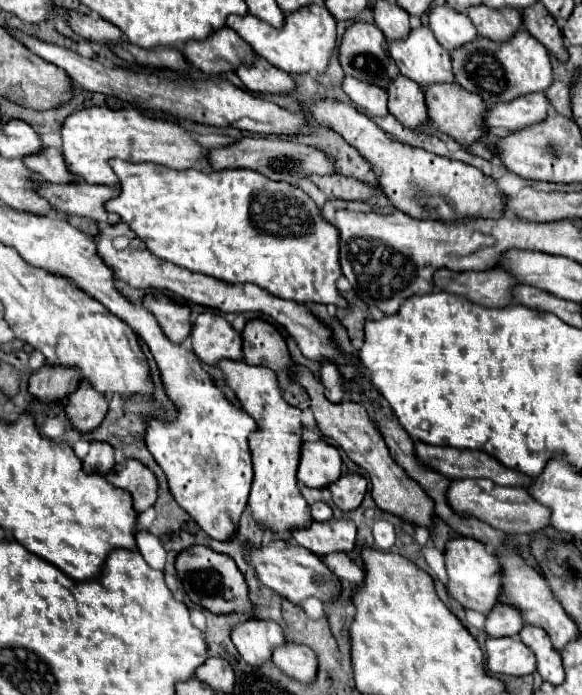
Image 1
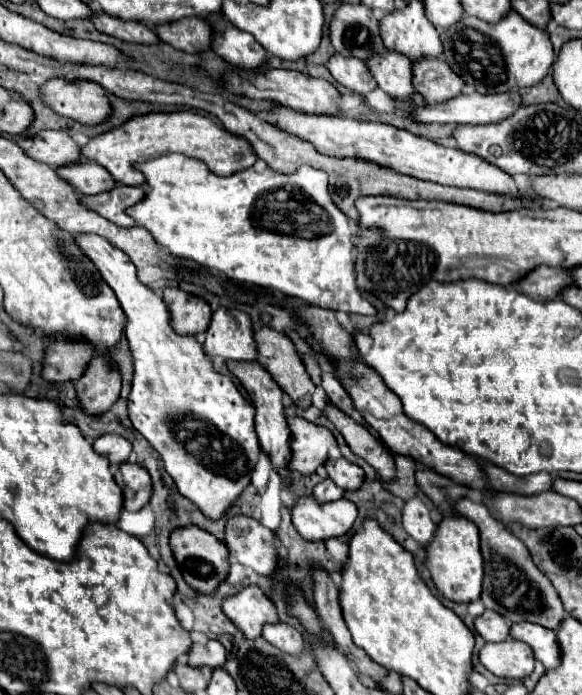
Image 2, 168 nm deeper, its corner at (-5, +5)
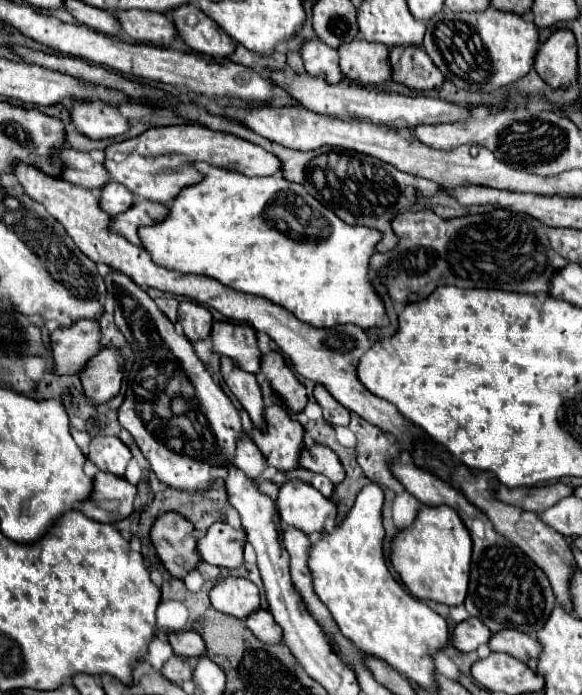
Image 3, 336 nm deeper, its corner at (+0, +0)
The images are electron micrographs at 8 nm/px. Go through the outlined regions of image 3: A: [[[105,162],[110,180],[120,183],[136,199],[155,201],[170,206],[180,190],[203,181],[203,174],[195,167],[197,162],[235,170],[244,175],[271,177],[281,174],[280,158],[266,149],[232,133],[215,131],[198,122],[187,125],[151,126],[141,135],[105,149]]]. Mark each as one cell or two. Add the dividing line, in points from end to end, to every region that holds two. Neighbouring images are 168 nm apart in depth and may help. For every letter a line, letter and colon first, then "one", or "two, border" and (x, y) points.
A: one

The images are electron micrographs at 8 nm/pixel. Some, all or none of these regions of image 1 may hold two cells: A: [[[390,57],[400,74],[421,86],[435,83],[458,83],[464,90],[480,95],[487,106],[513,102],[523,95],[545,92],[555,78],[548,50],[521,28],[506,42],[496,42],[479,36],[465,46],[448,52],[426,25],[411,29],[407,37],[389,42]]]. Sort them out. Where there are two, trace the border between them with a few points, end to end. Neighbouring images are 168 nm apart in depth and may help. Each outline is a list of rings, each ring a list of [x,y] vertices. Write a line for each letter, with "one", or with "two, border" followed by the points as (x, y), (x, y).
A: two, border (449, 52), (451, 72), (454, 75), (455, 81)

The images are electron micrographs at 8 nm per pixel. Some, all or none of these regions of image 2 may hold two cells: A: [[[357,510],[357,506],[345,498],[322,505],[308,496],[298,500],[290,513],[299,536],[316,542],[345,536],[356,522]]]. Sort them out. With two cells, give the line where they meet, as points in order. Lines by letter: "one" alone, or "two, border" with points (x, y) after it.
A: one

